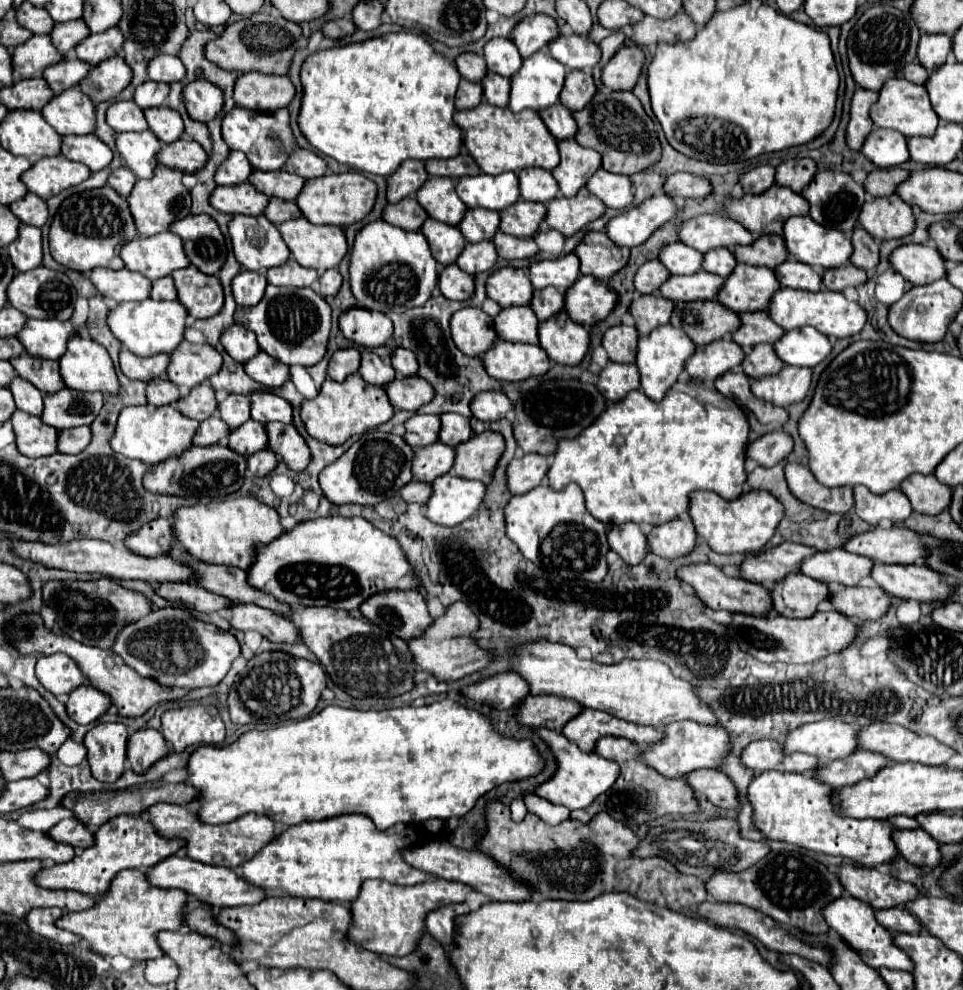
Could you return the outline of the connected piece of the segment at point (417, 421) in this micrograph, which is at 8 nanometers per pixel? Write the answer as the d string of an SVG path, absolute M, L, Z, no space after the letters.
M413 415L405 423L405 439L411 447L421 449L427 447L435 441L439 441L439 431L441 431L441 419L435 415Z

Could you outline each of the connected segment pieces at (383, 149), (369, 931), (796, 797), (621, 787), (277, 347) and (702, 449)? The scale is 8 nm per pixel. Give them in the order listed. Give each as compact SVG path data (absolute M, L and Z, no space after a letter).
M399 31L399 33L389 33L383 37L375 37L363 43L353 43L353 45L343 45L343 47L333 47L327 51L319 51L315 55L311 55L303 67L301 67L301 83L303 83L303 103L301 103L301 111L299 111L299 127L303 131L303 135L307 137L307 141L319 149L323 155L333 157L335 161L339 161L341 165L347 165L355 171L361 173L373 173L373 175L383 175L389 177L393 175L403 161L407 159L451 159L455 155L459 155L461 147L463 147L463 133L459 129L459 125L453 121L453 113L455 113L455 105L453 105L453 97L457 93L461 81L461 73L457 71L457 67L453 63L449 63L439 51L435 51L431 47L431 43L417 35L417 33L407 33L407 31Z
M369 879L361 885L355 901L351 901L351 929L349 943L357 943L377 955L403 957L411 953L425 927L425 913L449 903L465 901L471 887L445 879L429 879L417 885L391 885L387 881Z
M761 771L757 773L747 789L747 799L753 807L753 827L761 831L767 839L785 841L809 851L825 855L841 855L863 867L875 867L879 863L889 863L897 855L897 847L891 839L895 827L885 821L863 821L841 817L833 811L829 799L831 787L819 783L811 775L803 773L781 773L781 771Z
M603 737L595 743L595 753L615 761L621 767L621 775L617 779L617 783L605 791L603 795L599 795L589 807L585 809L577 809L571 811L573 819L579 821L589 821L595 813L599 811L607 811L613 819L619 819L623 823L627 823L629 827L633 825L641 825L647 823L659 815L665 813L675 813L675 815L687 815L697 811L697 801L693 797L691 787L685 783L683 777L679 779L669 779L665 775L659 775L655 769L647 767L641 759L639 759L639 747L635 743L631 743L629 739L621 739L621 737Z
M269 285L265 297L255 307L237 307L235 323L247 327L257 335L261 351L269 353L285 365L311 367L317 365L327 353L327 341L331 331L331 307L313 289L299 287L275 287Z
M691 381L691 383L675 383L663 401L651 401L643 391L631 391L623 401L607 407L607 413L603 413L591 427L587 427L587 431L583 431L583 435L579 435L579 439L561 439L559 441L559 451L555 453L553 465L547 473L549 477L549 485L557 491L565 489L569 483L577 483L583 493L585 493L585 503L587 503L587 511L603 521L605 525L623 525L627 521L631 523L639 523L639 525L661 525L661 523L669 523L675 521L683 515L689 513L689 505L691 505L691 493L695 491L715 491L717 495L721 495L727 501L733 501L737 497L743 495L745 485L747 485L747 471L745 471L745 459L747 459L747 445L749 445L749 433L751 433L751 425L747 419L747 413L733 401L727 399L725 395L721 395L715 387L707 387L701 381Z

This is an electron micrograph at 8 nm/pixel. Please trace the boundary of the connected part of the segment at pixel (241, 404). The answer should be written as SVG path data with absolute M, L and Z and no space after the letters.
M229 395L219 403L219 415L231 429L237 429L251 419L251 399L247 395Z

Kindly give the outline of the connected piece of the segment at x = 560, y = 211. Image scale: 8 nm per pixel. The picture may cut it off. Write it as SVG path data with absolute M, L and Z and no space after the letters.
M583 187L575 199L555 197L551 203L547 203L545 223L551 229L561 231L565 237L571 237L587 223L599 219L605 211L607 207L599 201L599 197L591 195L591 191Z

